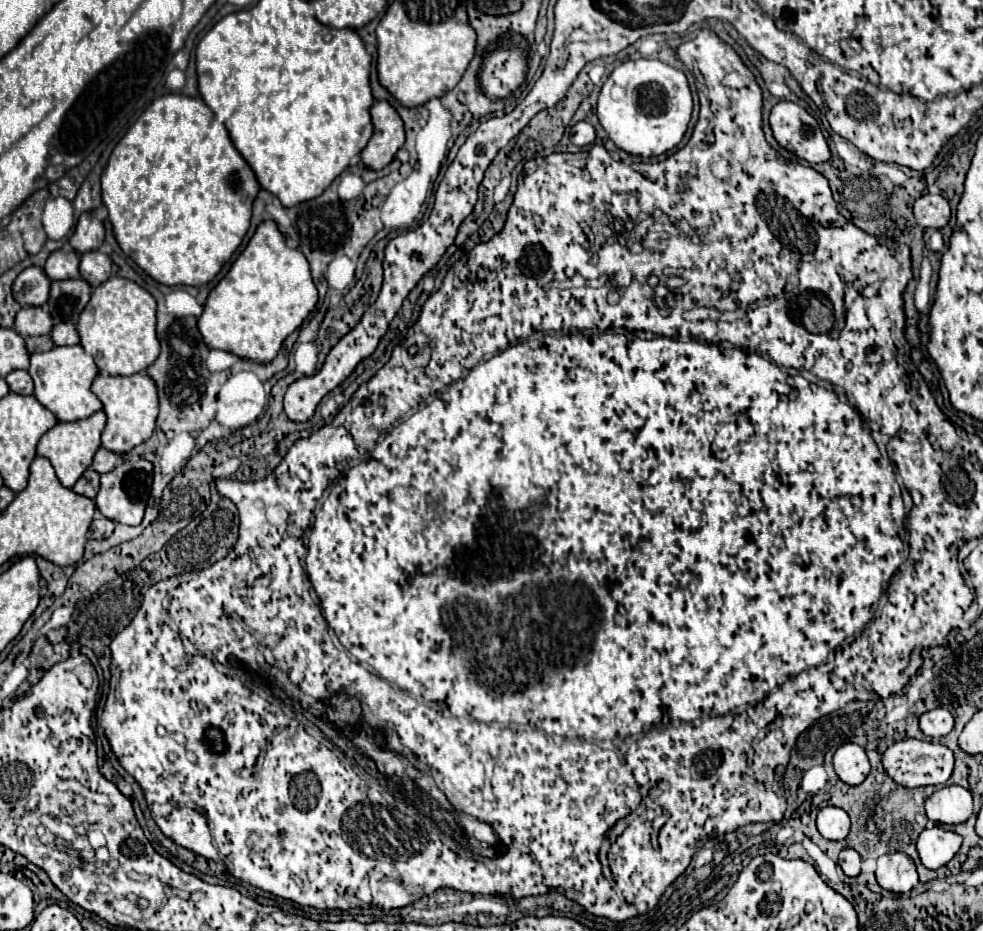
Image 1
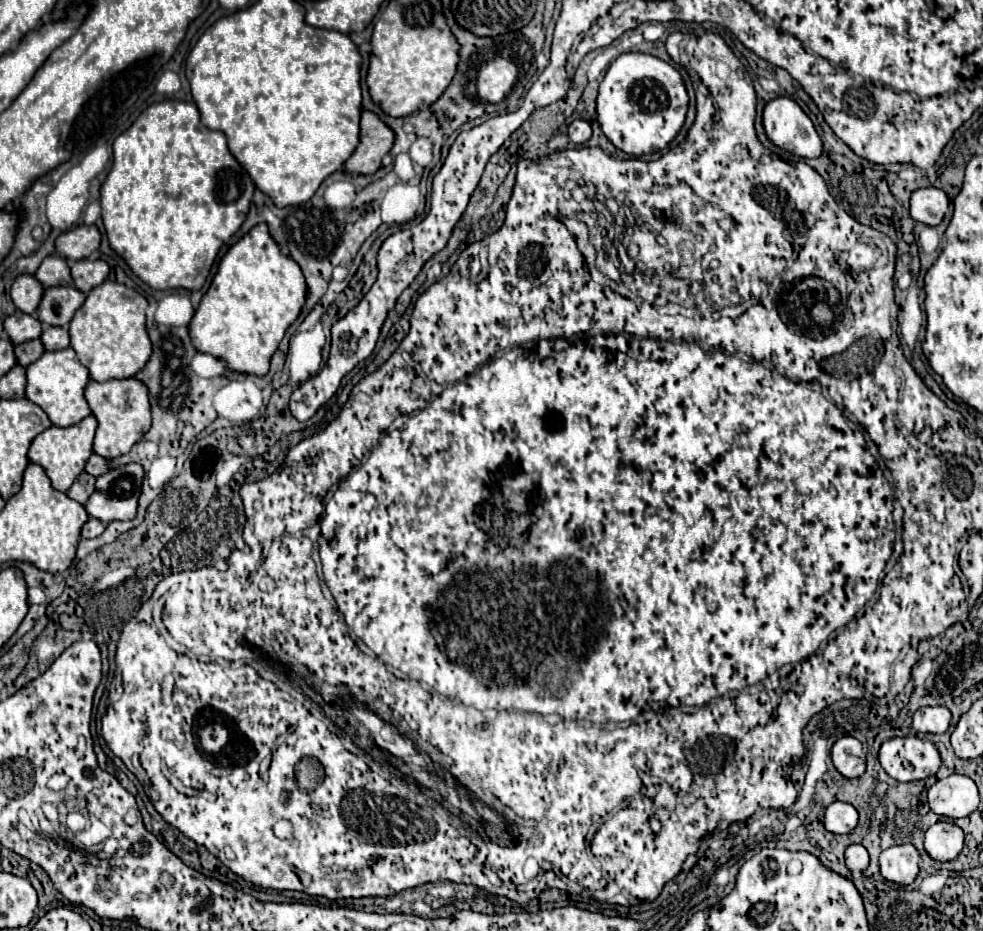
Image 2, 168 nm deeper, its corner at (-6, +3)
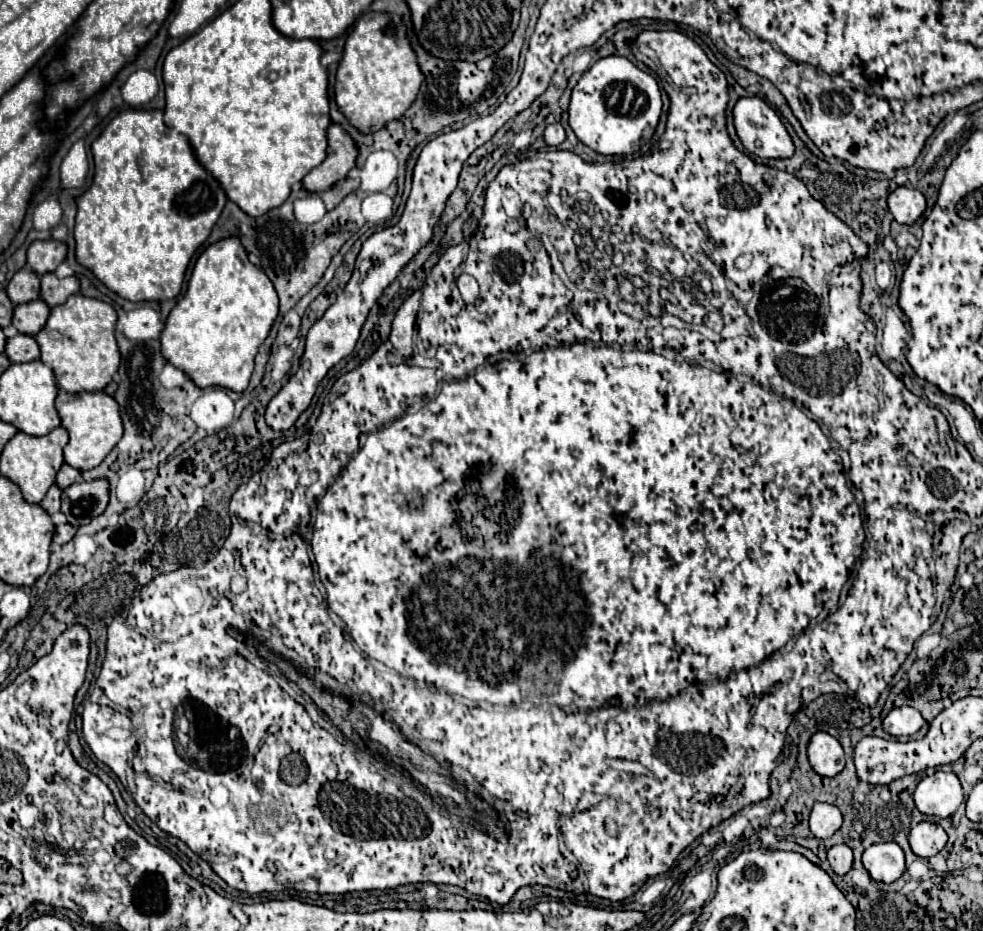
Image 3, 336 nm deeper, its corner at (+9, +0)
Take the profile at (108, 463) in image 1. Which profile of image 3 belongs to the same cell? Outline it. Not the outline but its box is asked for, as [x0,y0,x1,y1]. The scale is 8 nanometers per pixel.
[55,465,81,489]

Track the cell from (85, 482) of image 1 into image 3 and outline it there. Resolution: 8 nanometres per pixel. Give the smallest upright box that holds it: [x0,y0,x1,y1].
[41,485,61,515]

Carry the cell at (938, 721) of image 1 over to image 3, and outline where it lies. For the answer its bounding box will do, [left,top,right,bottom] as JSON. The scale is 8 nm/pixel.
[883,707,923,737]

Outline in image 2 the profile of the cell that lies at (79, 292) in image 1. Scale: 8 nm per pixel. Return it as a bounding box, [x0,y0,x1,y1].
[38,286,86,326]

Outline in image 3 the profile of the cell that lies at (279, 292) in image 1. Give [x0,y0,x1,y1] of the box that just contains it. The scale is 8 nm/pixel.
[161,237,279,393]

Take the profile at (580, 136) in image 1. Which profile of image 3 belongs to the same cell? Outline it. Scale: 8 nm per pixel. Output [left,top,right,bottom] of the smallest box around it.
[543,123,565,147]

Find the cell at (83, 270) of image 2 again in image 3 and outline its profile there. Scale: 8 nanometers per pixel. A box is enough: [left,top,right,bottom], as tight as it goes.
[41,273,79,307]

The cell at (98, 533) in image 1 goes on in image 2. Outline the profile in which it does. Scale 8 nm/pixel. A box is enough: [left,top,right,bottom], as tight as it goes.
[82,518,106,538]

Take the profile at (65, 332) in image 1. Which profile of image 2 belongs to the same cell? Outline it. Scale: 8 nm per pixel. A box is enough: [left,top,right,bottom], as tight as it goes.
[40,326,70,350]

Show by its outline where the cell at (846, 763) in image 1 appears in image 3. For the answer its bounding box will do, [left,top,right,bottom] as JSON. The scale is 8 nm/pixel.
[807,731,845,777]

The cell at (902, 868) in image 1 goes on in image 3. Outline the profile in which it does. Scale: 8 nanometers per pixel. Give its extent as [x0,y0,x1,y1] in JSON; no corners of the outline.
[863,843,905,883]

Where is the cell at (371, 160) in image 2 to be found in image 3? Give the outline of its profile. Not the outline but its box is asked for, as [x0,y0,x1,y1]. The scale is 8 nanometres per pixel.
[303,125,357,193]

